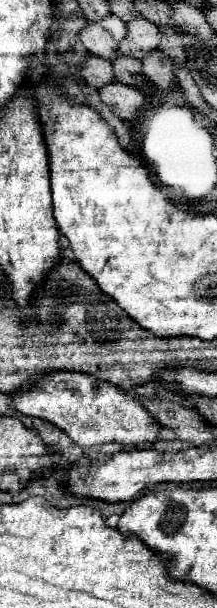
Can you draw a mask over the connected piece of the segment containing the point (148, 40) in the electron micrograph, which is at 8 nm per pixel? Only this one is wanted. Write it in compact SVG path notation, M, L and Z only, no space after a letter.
M137 16L135 20L131 20L127 24L127 30L129 30L129 34L121 42L121 50L119 50L121 54L143 60L149 52L159 48L161 32L159 32L159 28L155 24L151 24L143 16Z

